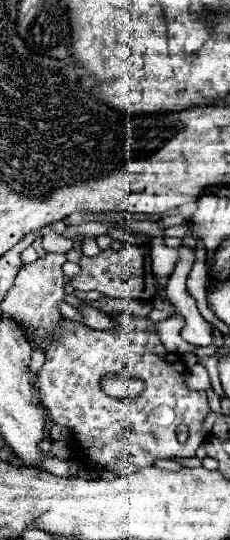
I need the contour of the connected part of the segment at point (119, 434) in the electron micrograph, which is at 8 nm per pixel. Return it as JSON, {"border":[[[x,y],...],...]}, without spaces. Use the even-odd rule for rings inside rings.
{"border":[[[114,313],[112,315],[116,327],[108,331],[90,329],[80,321],[62,319],[54,337],[46,341],[46,361],[36,375],[36,387],[40,391],[40,403],[48,411],[48,417],[66,427],[72,433],[74,457],[76,453],[88,465],[100,465],[116,475],[130,475],[138,469],[152,467],[156,459],[184,459],[194,457],[196,449],[206,441],[208,431],[204,429],[204,419],[210,413],[210,405],[206,399],[206,391],[192,391],[186,387],[186,363],[180,355],[166,351],[162,341],[156,335],[154,323],[148,317],[136,317],[132,313]],[[108,373],[120,375],[124,379],[140,379],[144,381],[144,391],[138,397],[114,399],[106,395],[100,387],[102,377]],[[186,423],[190,427],[190,435],[184,443],[176,437],[176,427]]]}

